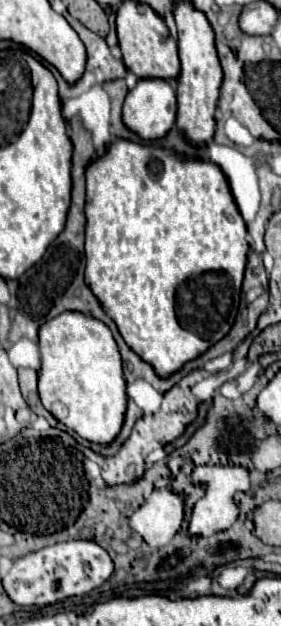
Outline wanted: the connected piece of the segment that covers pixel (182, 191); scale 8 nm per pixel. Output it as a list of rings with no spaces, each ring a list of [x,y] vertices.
[[[114,139],[102,155],[94,155],[90,165],[86,167],[86,283],[102,303],[102,307],[114,319],[120,335],[124,341],[142,357],[146,359],[158,375],[166,377],[178,371],[186,361],[202,355],[208,347],[228,335],[234,319],[238,317],[238,303],[240,303],[240,287],[244,279],[246,267],[246,225],[236,207],[228,181],[222,169],[212,161],[190,159],[186,155],[176,153],[174,149],[158,147],[158,145],[140,145],[130,139]]]

